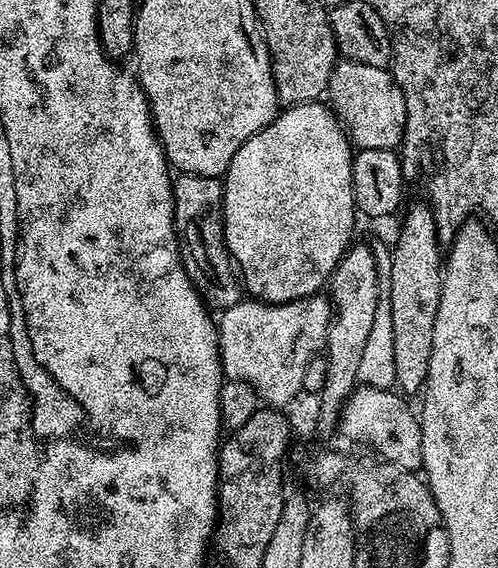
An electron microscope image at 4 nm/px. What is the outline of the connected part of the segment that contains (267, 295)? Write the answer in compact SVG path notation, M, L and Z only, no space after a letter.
M313 102L311 104L294 104L285 107L277 115L270 126L266 126L254 138L241 146L238 154L230 162L228 171L222 177L224 185L224 247L228 249L232 259L242 277L242 288L249 297L259 298L269 304L285 304L291 300L301 300L307 296L317 295L320 288L329 283L332 271L336 269L340 259L350 247L353 239L352 227L356 224L358 209L356 199L352 193L352 157L354 155L353 145L350 143L347 131L338 119L331 107L324 102Z

